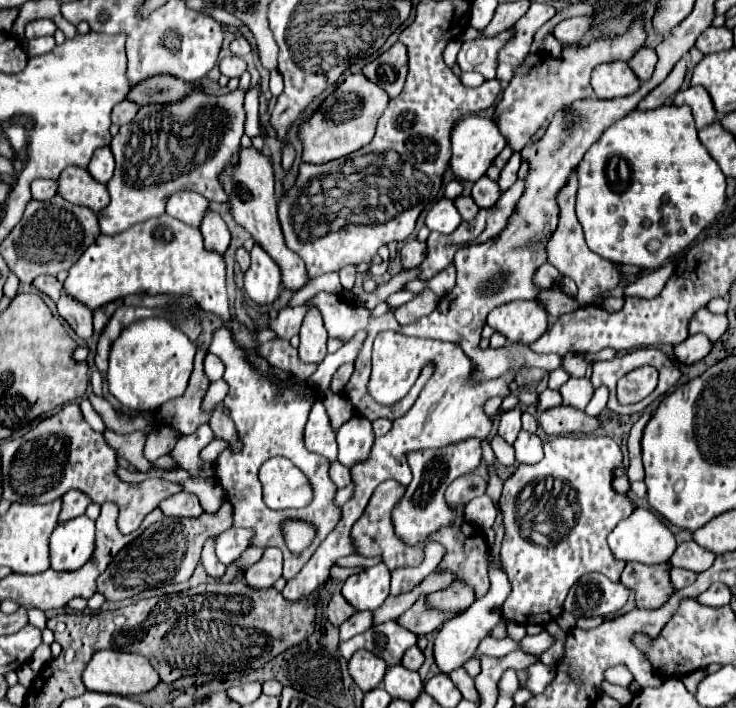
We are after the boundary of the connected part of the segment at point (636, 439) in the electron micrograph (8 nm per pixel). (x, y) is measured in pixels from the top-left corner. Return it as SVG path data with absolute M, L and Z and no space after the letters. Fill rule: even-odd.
M653 406L645 410L645 414L633 424L631 428L631 434L629 434L629 466L627 466L627 478L629 482L637 482L637 480L643 480L645 478L645 472L643 472L643 464L641 464L641 438L643 438L643 430L653 414Z

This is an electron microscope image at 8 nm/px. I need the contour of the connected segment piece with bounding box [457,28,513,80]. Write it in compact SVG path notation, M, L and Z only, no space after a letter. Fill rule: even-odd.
M513 28L501 32L499 36L491 36L491 38L479 36L475 40L463 42L463 46L459 50L457 64L461 66L463 72L479 72L487 80L495 78L497 54L507 44L507 40L511 38L511 34L513 34Z

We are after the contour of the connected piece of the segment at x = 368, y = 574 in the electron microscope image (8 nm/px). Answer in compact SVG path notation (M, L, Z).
M381 562L347 578L343 584L343 596L357 610L377 610L389 596L389 582L391 572Z

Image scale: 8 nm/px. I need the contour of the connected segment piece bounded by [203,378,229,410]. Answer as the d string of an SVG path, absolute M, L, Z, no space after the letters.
M221 378L221 380L217 380L217 382L211 382L211 386L209 386L209 390L207 390L207 396L205 396L205 400L203 400L203 408L207 408L207 410L213 410L217 404L221 404L223 402L223 398L227 396L227 382Z

